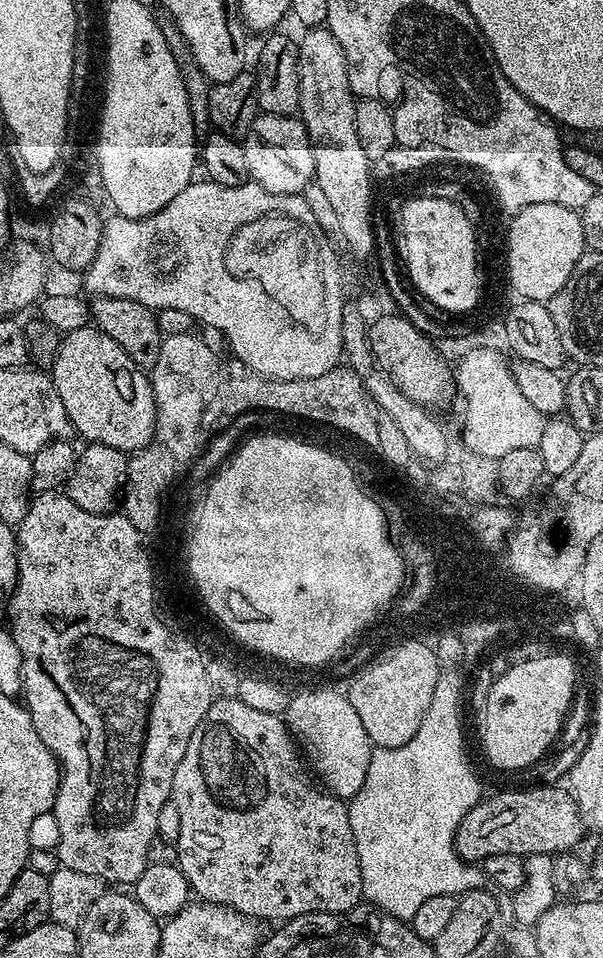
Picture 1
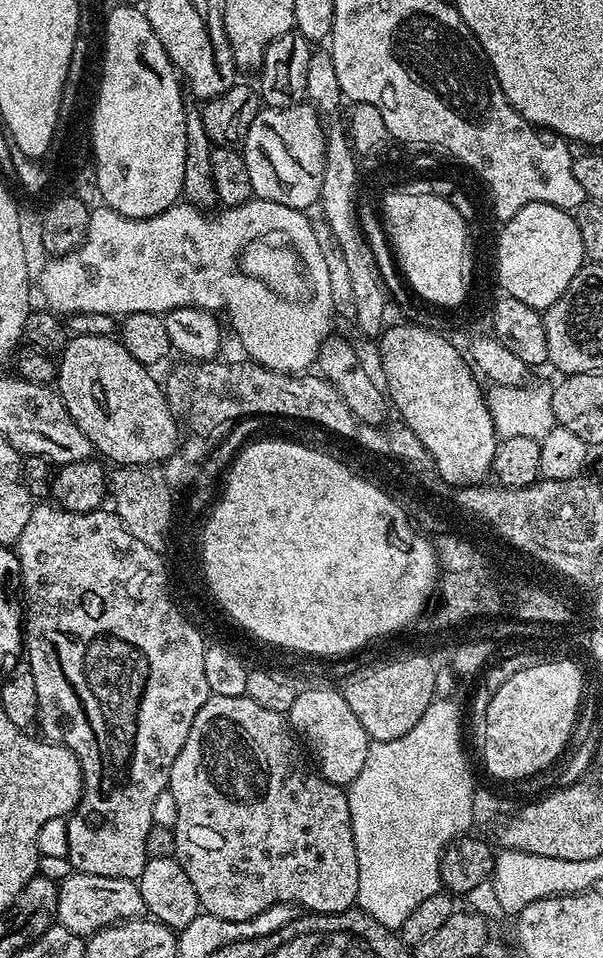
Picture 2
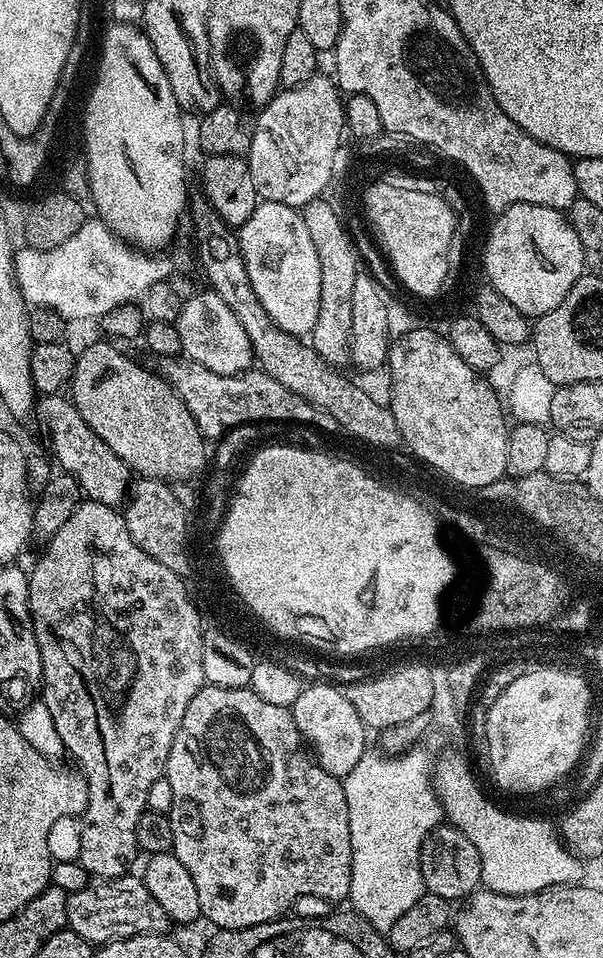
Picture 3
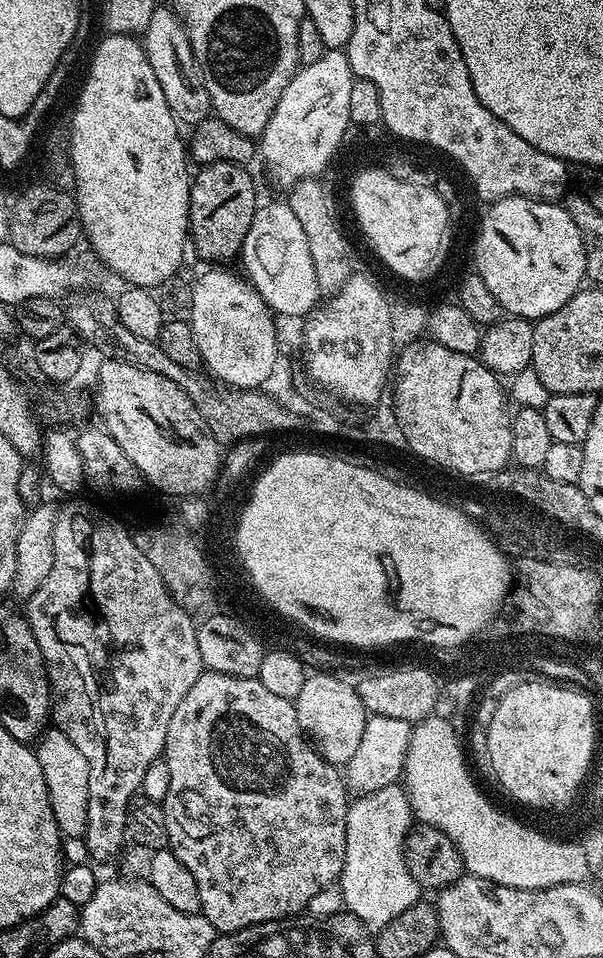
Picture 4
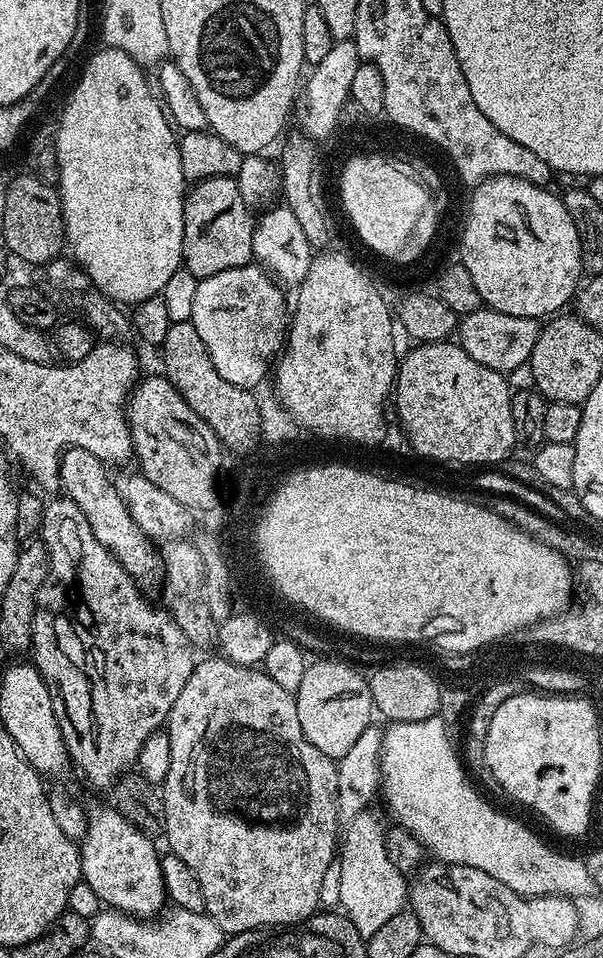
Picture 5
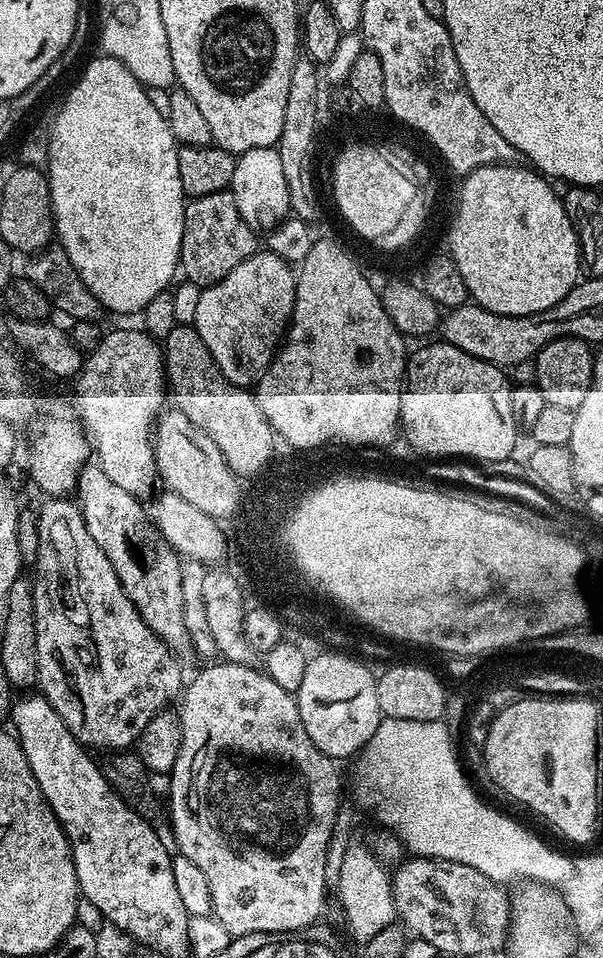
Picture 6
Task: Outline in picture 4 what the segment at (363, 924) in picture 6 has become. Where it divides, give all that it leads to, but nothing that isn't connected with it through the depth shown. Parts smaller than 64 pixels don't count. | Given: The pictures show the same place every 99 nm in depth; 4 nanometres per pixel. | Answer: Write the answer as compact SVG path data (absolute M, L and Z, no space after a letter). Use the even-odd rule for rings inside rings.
M399 783L357 795L348 805L346 858L338 885L345 909L354 913L373 934L422 900L420 883L406 870L404 857L404 839L413 823L412 803Z

